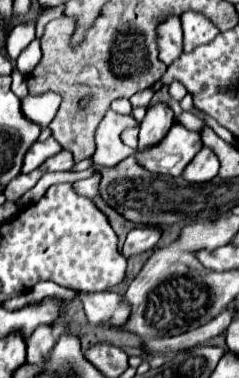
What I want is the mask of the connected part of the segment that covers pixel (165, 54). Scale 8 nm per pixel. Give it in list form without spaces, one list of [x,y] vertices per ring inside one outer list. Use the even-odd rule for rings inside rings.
[[[168,18],[166,22],[162,22],[158,26],[158,32],[160,32],[160,38],[158,38],[160,58],[164,62],[174,62],[176,58],[180,58],[180,54],[182,54],[180,18]]]

